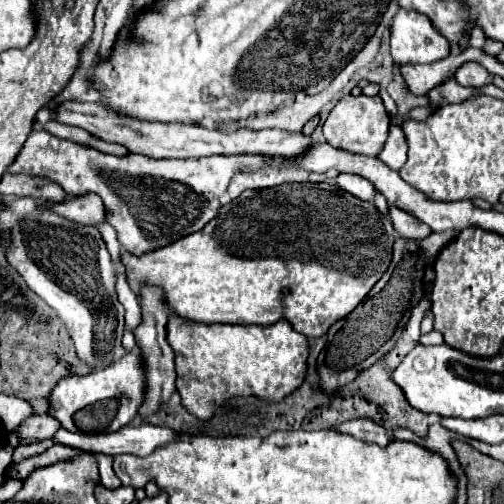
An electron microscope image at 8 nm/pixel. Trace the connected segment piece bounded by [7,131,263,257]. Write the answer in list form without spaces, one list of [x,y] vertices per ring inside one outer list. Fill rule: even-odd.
[[[33,131],[7,171],[47,177],[73,197],[81,197],[83,193],[99,195],[107,209],[107,221],[115,227],[123,249],[139,257],[201,231],[217,215],[233,173],[259,169],[259,165],[263,165],[263,155],[151,159],[129,153],[125,157],[113,157],[89,145],[59,139],[47,131]]]

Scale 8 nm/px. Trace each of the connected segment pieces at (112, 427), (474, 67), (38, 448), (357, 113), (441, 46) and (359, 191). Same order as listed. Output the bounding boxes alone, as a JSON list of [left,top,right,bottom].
[[49,353,145,431],[455,63,491,89],[12,439,54,463],[323,95,391,157],[391,9,449,65],[335,173,377,201]]

